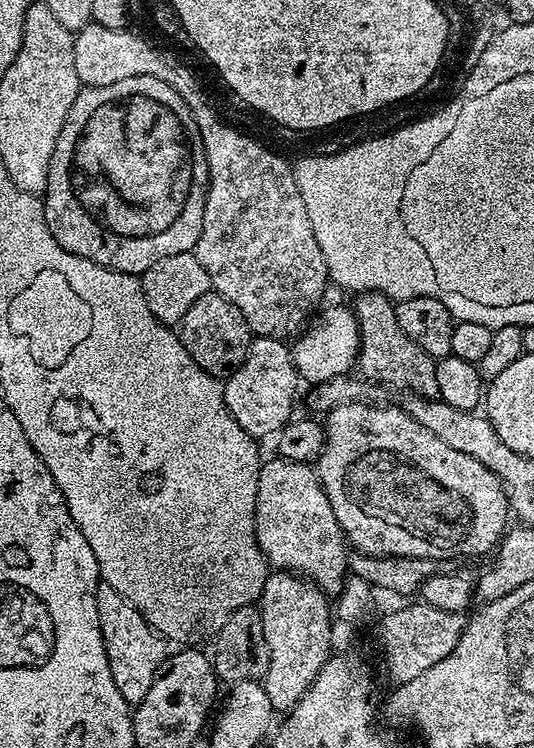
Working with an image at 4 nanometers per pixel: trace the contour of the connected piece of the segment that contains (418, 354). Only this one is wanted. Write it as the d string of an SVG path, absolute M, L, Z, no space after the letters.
M362 292L355 300L354 311L360 327L359 375L365 381L377 380L380 384L401 388L404 394L425 396L428 400L437 399L436 361L426 354L426 350L422 350L422 346L418 346L418 342L406 338L402 326L398 326L396 304L381 292Z

